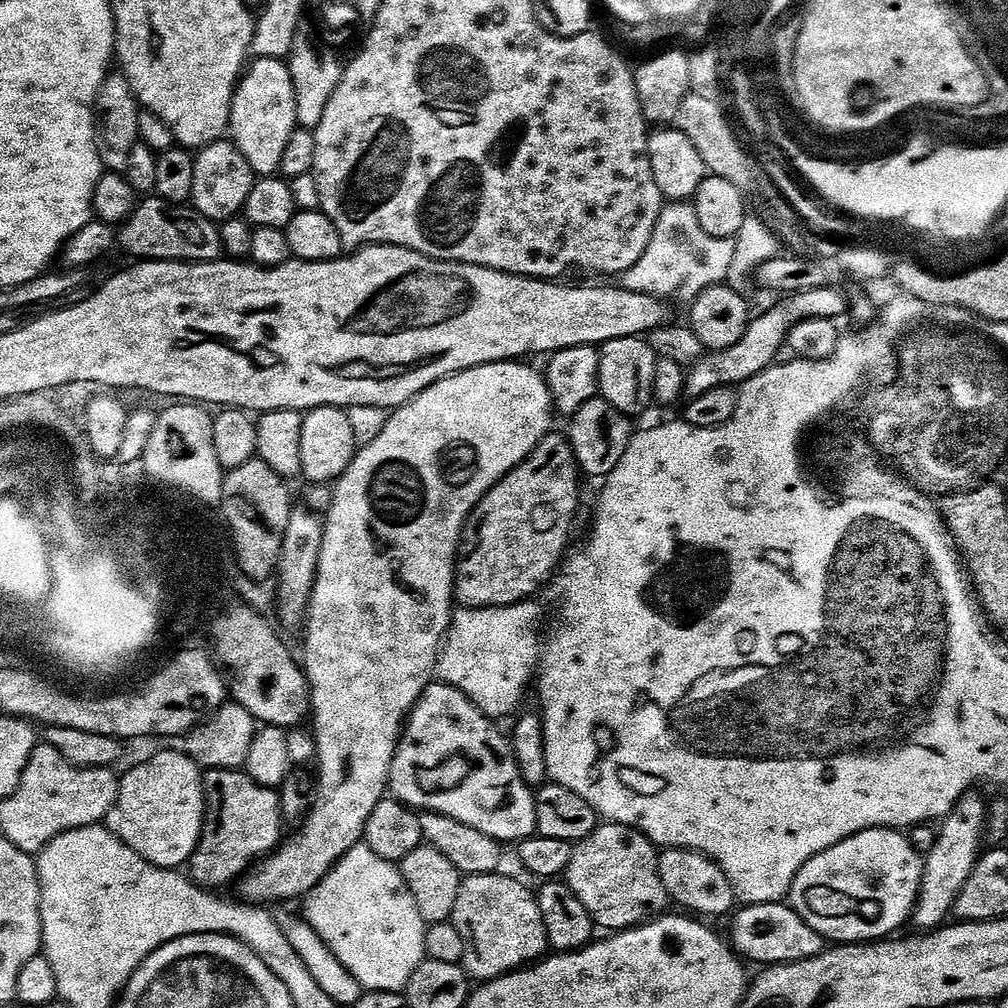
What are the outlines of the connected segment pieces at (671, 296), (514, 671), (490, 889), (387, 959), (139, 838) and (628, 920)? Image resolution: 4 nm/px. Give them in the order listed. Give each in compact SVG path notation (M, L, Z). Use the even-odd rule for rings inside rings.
M671 201L660 210L646 253L621 275L620 284L634 293L690 304L709 287L725 283L735 249L735 237L718 239L702 230L693 203Z
M535 599L501 608L464 608L453 611L452 625L440 650L438 676L473 700L487 716L508 716L524 700L528 683L540 664L540 627L544 612Z
M504 875L464 876L458 890L458 902L454 902L454 914L450 922L458 930L458 934L462 934L462 942L466 942L463 967L476 982L497 980L499 976L531 966L550 948L537 893L533 889L531 892L526 885L519 884L514 877Z
M361 842L350 849L322 878L318 887L312 889L303 901L302 915L305 920L321 922L324 928L320 937L326 946L358 978L361 989L370 992L403 992L410 982L410 974L418 970L418 966L426 959L424 951L424 934L426 925L422 914L418 914L418 905L414 902L414 894L406 886L399 867L391 864L386 858L378 858L374 850Z
M159 755L144 765L120 776L120 793L108 815L106 826L123 844L130 846L134 854L141 856L159 868L171 866L180 870L191 861L204 831L206 805L202 768L189 755L177 755L176 760L161 761Z
M604 822L596 827L594 834L590 834L573 847L566 883L570 890L574 890L582 906L590 910L590 918L597 929L609 928L607 931L612 934L624 932L628 928L638 928L669 911L670 901L666 886L662 886L662 874L658 874L659 861L660 852L657 845L636 828Z

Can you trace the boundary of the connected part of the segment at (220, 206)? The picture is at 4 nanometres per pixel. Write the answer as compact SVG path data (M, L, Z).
M221 138L208 144L195 153L194 190L191 207L200 212L206 219L215 222L237 219L246 206L246 198L250 198L250 190L254 190L257 175L250 162L236 149L231 139Z

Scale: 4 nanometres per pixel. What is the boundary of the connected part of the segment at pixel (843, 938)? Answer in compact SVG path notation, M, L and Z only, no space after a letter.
M867 828L858 834L854 834L850 838L846 838L842 842L838 842L834 846L830 846L830 850L826 850L822 854L818 854L814 858L810 858L810 862L806 862L806 866L802 866L802 870L798 870L798 874L792 883L790 893L790 906L802 917L802 919L810 925L814 930L818 930L818 934L822 934L825 941L841 944L863 944L865 942L879 942L885 938L891 937L905 923L909 923L910 917L916 910L916 900L920 897L920 887L922 886L922 878L924 877L924 856L919 852L910 841L907 840L903 831L895 828Z

